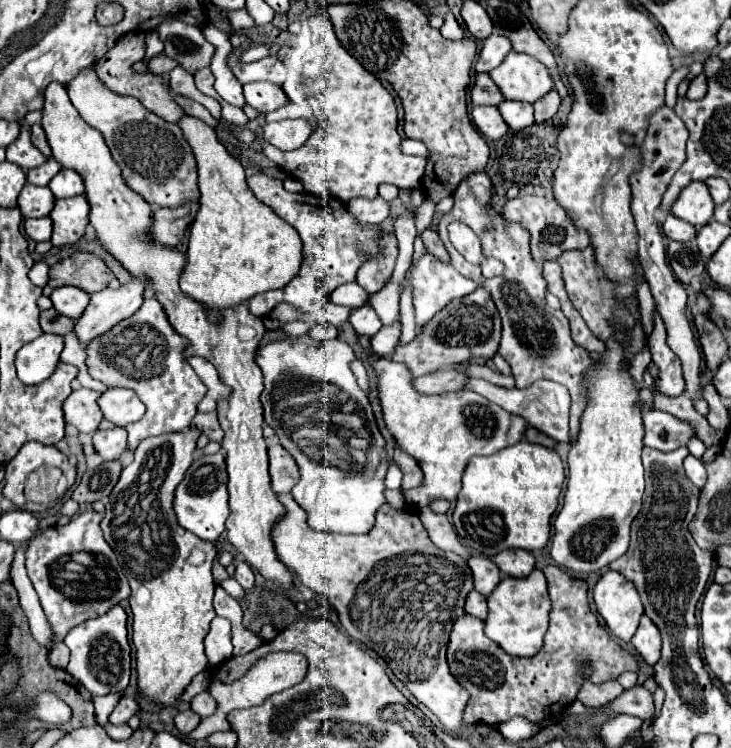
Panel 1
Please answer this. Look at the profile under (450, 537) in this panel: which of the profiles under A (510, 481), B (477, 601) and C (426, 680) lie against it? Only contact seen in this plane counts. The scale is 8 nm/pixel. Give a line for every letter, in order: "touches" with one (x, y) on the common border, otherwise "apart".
A: touches (460, 539)
B: apart
C: touches (434, 542)

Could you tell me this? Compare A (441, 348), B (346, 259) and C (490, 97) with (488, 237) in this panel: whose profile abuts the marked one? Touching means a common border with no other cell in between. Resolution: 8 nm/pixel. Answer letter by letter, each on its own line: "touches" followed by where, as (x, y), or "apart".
A: touches (497, 312)
B: apart
C: apart

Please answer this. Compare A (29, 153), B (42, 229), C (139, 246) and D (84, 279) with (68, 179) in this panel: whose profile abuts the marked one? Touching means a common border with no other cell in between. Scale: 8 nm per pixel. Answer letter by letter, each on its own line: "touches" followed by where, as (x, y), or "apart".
A: apart
B: apart
C: touches (79, 176)
D: apart

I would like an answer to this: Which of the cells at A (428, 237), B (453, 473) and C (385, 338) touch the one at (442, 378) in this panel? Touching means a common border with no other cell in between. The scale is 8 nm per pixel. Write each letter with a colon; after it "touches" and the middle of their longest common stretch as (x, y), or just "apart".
A: apart
B: touches (431, 394)
C: apart

